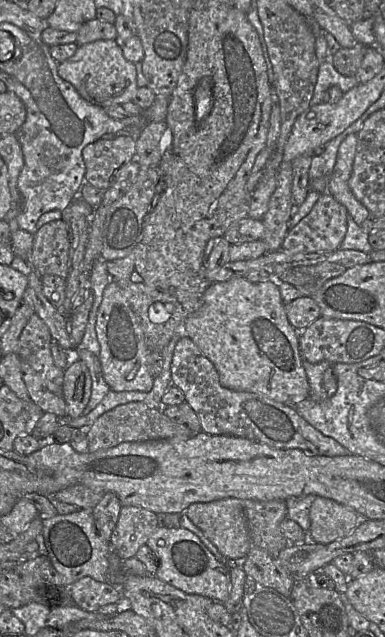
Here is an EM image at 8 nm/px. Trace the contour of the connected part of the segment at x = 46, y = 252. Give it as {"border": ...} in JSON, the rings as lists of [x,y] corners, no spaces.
{"border":[[[63,219],[44,224],[34,234],[28,264],[41,277],[56,275],[66,280],[69,273],[69,229]]]}

